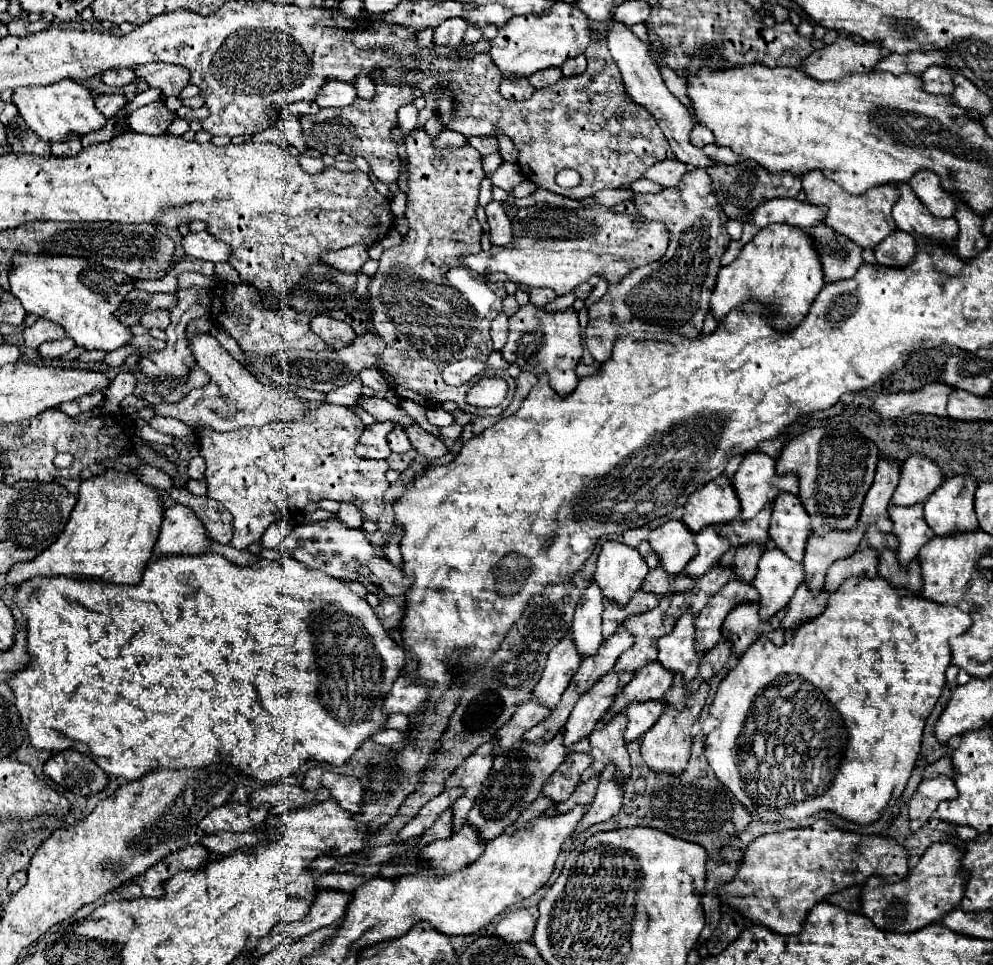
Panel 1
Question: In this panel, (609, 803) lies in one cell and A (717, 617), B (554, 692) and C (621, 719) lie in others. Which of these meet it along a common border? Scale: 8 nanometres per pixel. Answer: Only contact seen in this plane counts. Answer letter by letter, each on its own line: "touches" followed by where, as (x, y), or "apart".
A: apart
B: apart
C: touches (615, 772)

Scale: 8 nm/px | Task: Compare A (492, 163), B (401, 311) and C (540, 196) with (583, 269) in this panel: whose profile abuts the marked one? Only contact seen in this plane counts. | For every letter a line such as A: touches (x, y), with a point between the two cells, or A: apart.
A: apart
B: touches (467, 266)
C: touches (552, 204)

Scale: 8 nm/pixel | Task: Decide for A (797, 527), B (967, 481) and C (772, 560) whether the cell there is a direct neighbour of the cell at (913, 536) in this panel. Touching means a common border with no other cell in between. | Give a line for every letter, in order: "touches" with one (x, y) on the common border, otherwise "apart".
A: apart
B: touches (927, 522)
C: apart

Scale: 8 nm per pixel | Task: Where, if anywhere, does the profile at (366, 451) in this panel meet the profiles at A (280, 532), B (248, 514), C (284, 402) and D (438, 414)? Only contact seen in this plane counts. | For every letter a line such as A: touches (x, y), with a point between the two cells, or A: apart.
A: apart
B: touches (360, 456)
C: apart
D: apart

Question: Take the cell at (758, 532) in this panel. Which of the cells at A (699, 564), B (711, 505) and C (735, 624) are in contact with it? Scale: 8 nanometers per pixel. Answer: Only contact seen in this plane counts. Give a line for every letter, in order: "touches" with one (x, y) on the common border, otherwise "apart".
A: touches (722, 535)
B: touches (726, 522)
C: apart

